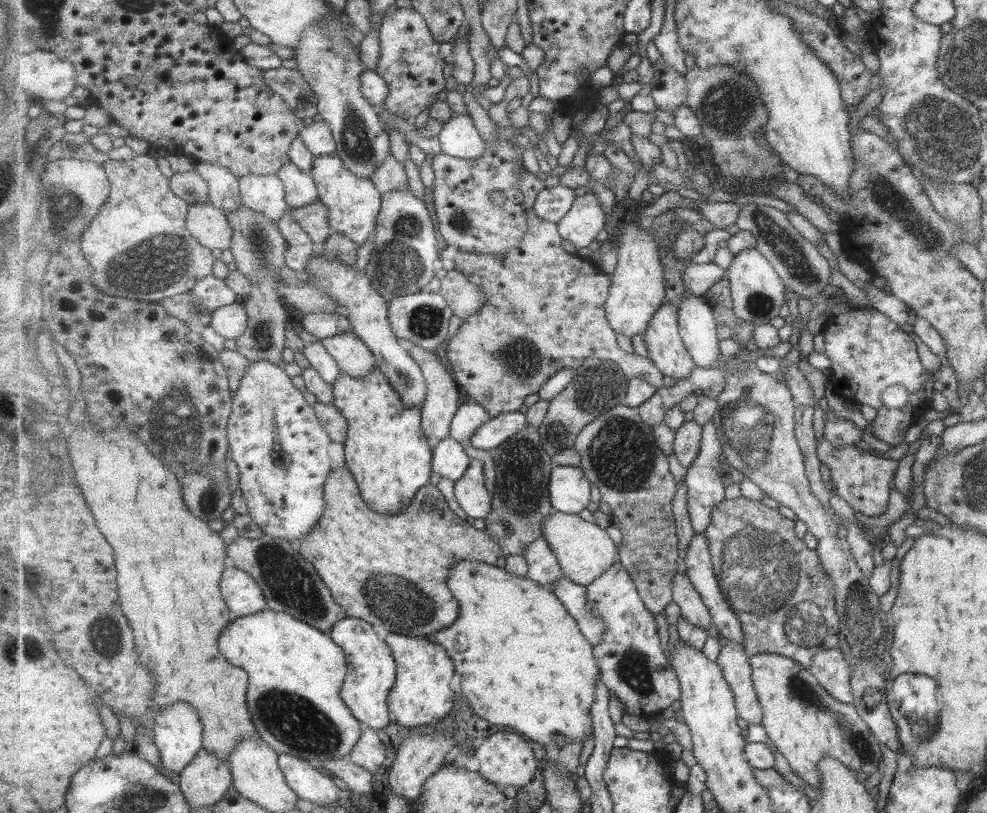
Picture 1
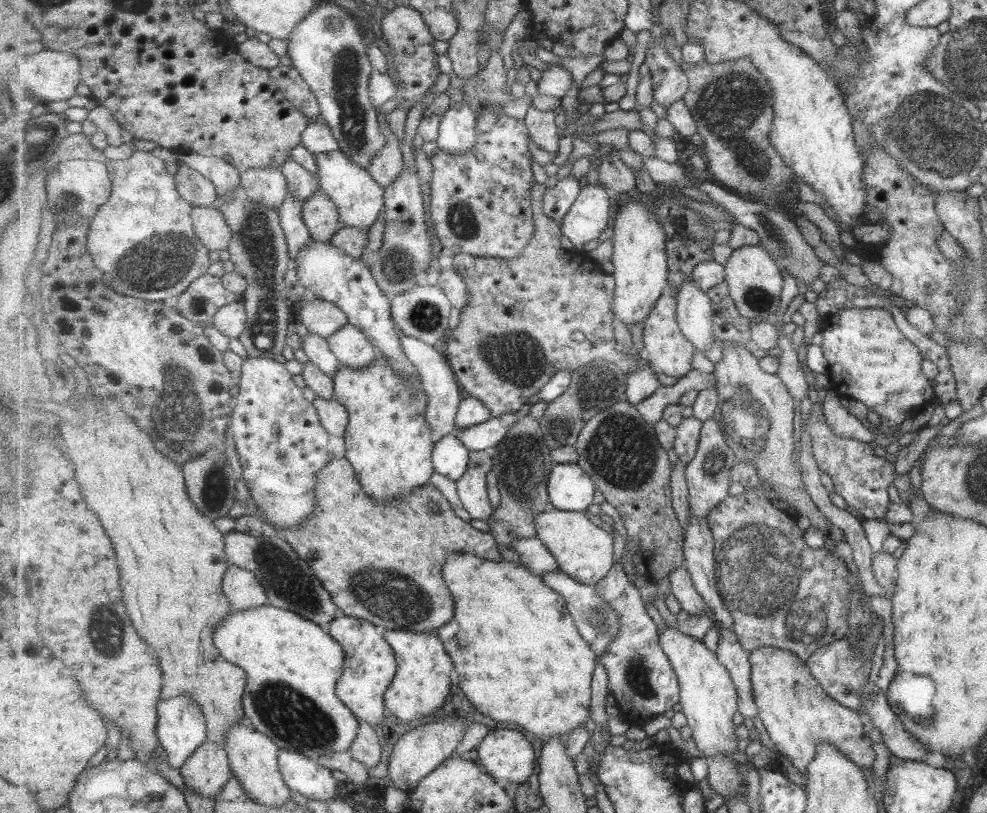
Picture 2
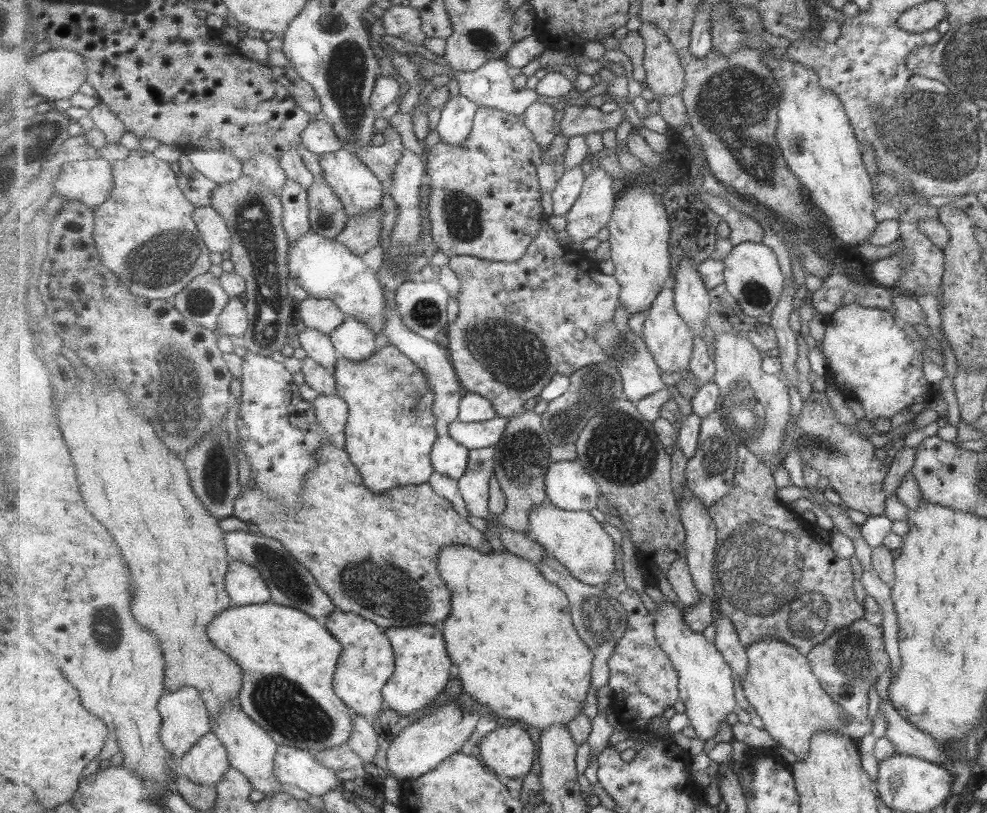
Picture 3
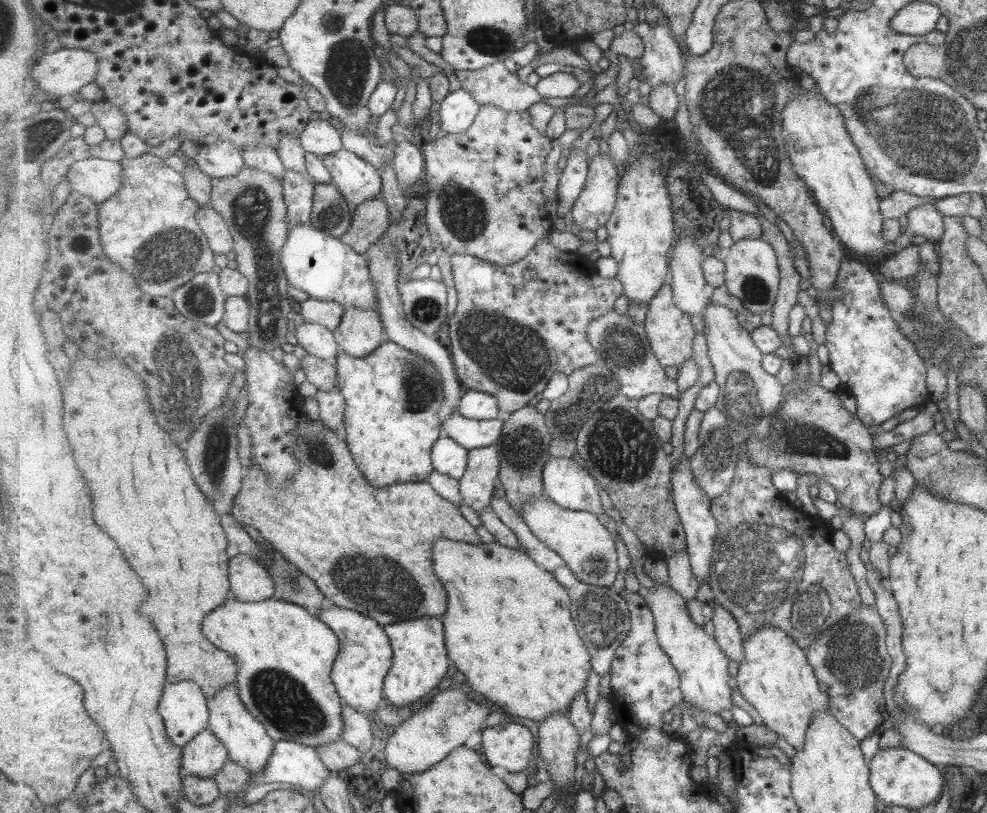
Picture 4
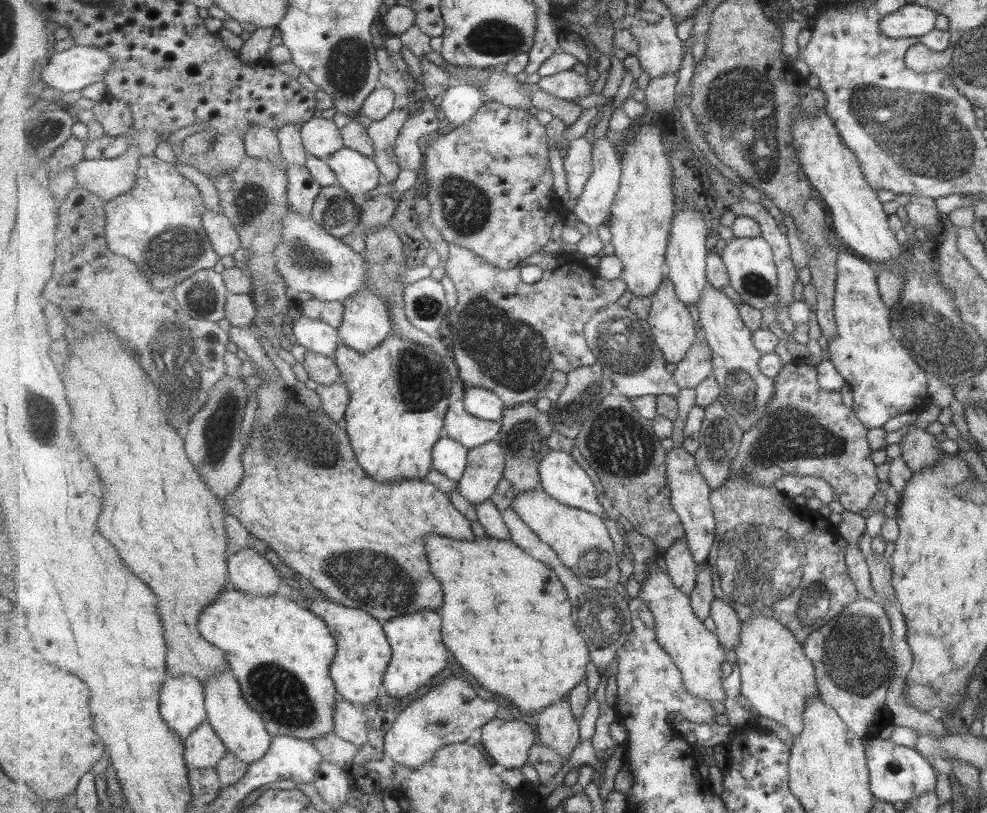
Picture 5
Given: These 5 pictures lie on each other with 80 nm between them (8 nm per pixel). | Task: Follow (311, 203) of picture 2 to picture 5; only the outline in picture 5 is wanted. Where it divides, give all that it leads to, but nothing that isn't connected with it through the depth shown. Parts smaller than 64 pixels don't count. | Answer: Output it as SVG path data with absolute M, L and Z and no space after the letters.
M341 184L322 187L311 217L335 238L342 240L359 228L359 204L360 201Z

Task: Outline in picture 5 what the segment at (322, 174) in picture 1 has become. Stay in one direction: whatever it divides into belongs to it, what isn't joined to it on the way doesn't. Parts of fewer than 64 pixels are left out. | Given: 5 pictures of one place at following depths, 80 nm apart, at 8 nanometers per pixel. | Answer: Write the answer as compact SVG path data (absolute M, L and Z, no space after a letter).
M346 147L332 154L327 165L337 175L339 184L357 201L367 199L367 192L375 190L383 178L375 159Z

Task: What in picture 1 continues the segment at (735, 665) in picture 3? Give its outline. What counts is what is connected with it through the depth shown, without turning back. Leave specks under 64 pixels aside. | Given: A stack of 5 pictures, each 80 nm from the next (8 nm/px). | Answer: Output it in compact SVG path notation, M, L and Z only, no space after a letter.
M722 641L721 645L722 650L717 662L719 666L722 666L724 677L735 695L738 716L749 725L762 725L765 712L758 699L754 680L752 679L752 665L749 656L746 654L744 644L739 645L738 643L733 643L733 641Z

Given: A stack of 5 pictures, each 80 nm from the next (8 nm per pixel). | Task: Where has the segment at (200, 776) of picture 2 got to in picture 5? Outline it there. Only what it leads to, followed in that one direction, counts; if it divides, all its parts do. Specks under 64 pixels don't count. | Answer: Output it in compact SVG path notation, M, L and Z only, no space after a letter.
M209 722L203 723L191 737L187 737L184 746L186 763L195 768L215 768L228 752L222 738Z

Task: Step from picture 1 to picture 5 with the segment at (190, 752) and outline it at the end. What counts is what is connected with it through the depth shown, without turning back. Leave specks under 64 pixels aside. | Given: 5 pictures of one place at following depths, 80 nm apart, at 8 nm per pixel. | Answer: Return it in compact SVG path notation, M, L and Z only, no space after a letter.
M183 674L183 676L178 676L177 678L168 675L162 688L160 701L162 718L175 731L175 735L183 741L187 737L191 737L191 734L195 733L199 726L208 722L205 685L190 674Z

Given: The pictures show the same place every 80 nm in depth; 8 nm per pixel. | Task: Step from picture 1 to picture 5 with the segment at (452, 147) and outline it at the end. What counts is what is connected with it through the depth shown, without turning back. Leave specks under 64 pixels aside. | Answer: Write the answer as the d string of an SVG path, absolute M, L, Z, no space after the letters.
M467 82L454 83L443 94L439 109L443 111L453 129L469 123L484 106L483 92Z

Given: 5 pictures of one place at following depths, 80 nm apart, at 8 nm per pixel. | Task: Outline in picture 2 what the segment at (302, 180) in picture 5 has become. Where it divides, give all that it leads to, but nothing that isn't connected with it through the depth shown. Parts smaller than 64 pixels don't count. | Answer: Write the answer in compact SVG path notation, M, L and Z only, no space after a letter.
M290 192L280 208L280 223L284 228L292 265L297 264L300 254L307 249L312 237L303 220L305 200Z

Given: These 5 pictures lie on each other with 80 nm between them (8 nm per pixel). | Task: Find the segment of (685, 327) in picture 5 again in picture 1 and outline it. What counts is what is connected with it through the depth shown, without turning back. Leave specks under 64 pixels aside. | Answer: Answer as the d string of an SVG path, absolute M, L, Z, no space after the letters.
M664 301L645 332L649 358L665 376L677 381L689 377L696 367L690 350L683 342L679 317L679 308L675 303Z

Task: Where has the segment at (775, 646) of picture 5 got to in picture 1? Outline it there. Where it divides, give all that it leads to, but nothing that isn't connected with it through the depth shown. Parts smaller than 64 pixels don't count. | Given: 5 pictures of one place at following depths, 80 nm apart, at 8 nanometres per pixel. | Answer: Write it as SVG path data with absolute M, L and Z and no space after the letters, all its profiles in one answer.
M777 654L750 658L752 679L764 708L762 726L774 746L786 757L794 773L813 789L820 788L820 760L830 756L864 778L881 764L878 739L858 716L852 703L842 703L820 685L818 678L799 662Z

